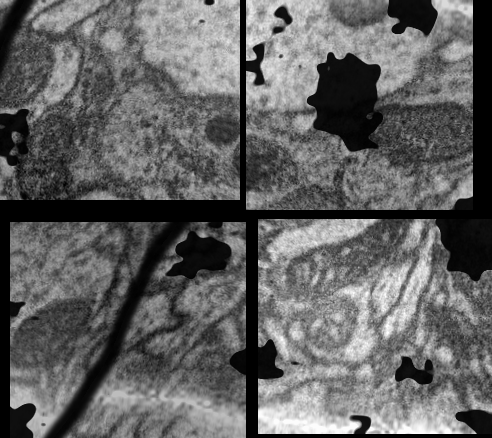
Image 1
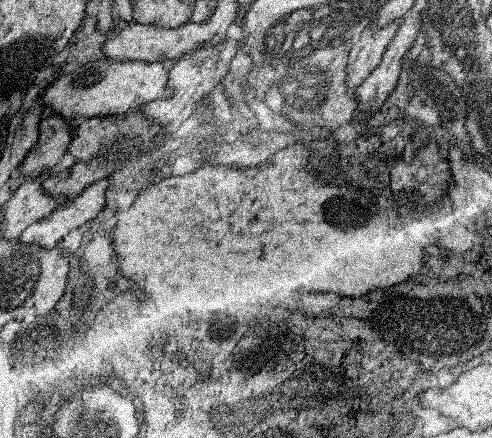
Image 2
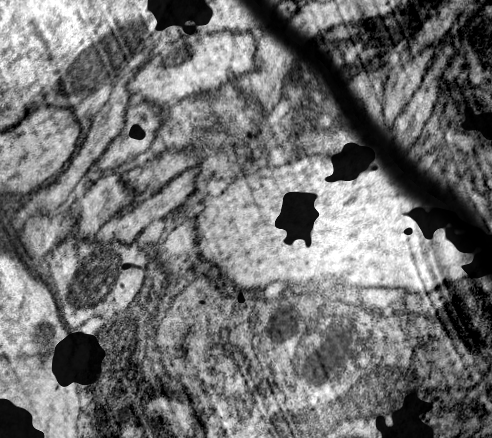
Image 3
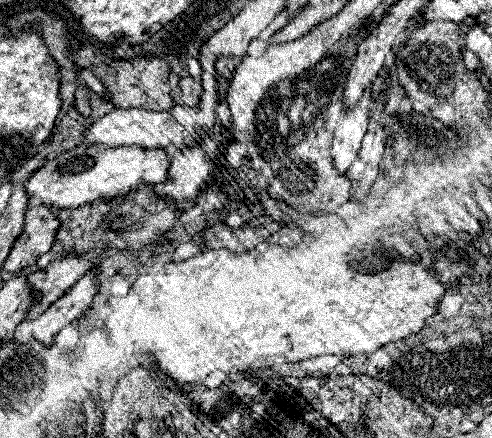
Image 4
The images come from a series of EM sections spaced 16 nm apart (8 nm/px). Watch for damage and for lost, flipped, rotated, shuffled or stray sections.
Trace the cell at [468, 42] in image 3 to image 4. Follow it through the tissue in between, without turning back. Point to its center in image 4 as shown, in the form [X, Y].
[431, 65]

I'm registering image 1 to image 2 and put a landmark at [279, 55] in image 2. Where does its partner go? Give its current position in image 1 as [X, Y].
[306, 289]

